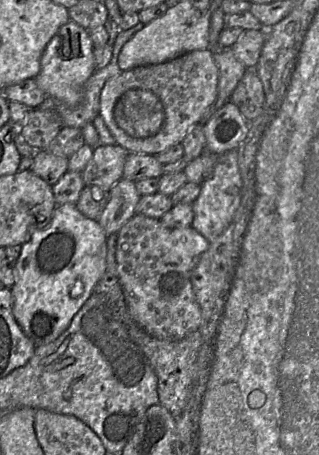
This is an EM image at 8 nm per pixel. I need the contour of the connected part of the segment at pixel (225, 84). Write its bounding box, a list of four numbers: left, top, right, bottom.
[213,48,246,107]

